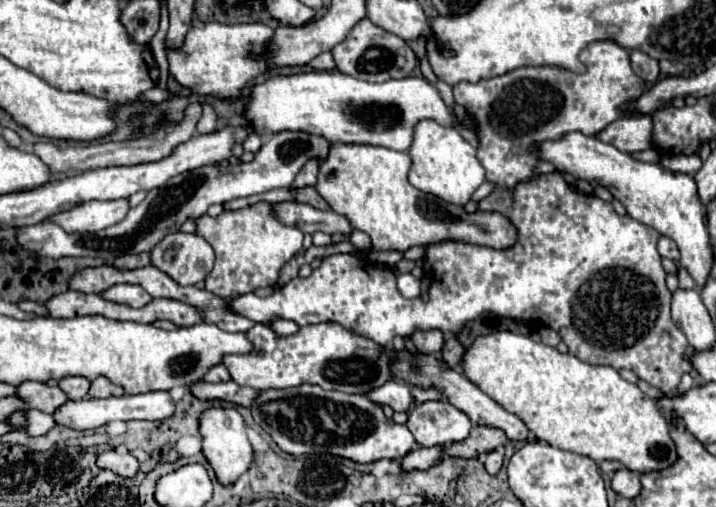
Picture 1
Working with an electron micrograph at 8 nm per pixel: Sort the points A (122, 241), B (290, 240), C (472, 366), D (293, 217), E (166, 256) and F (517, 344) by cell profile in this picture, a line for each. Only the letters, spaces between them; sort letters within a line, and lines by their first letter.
A
B
C F
D
E

